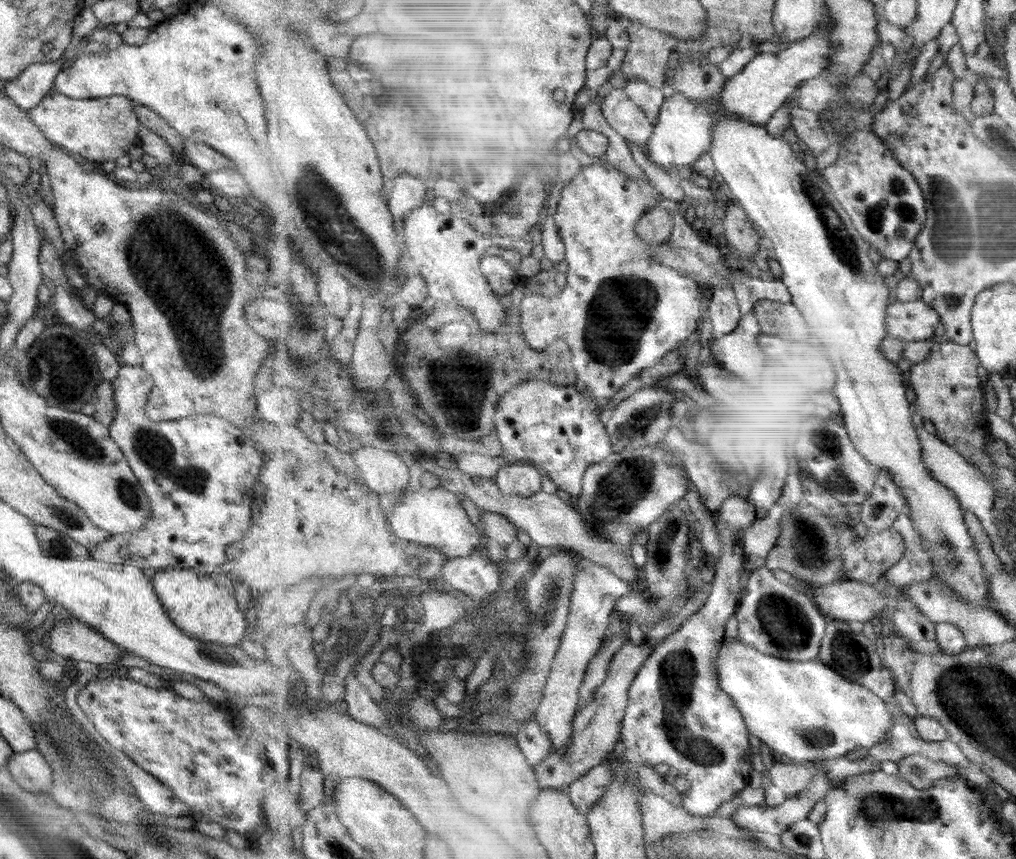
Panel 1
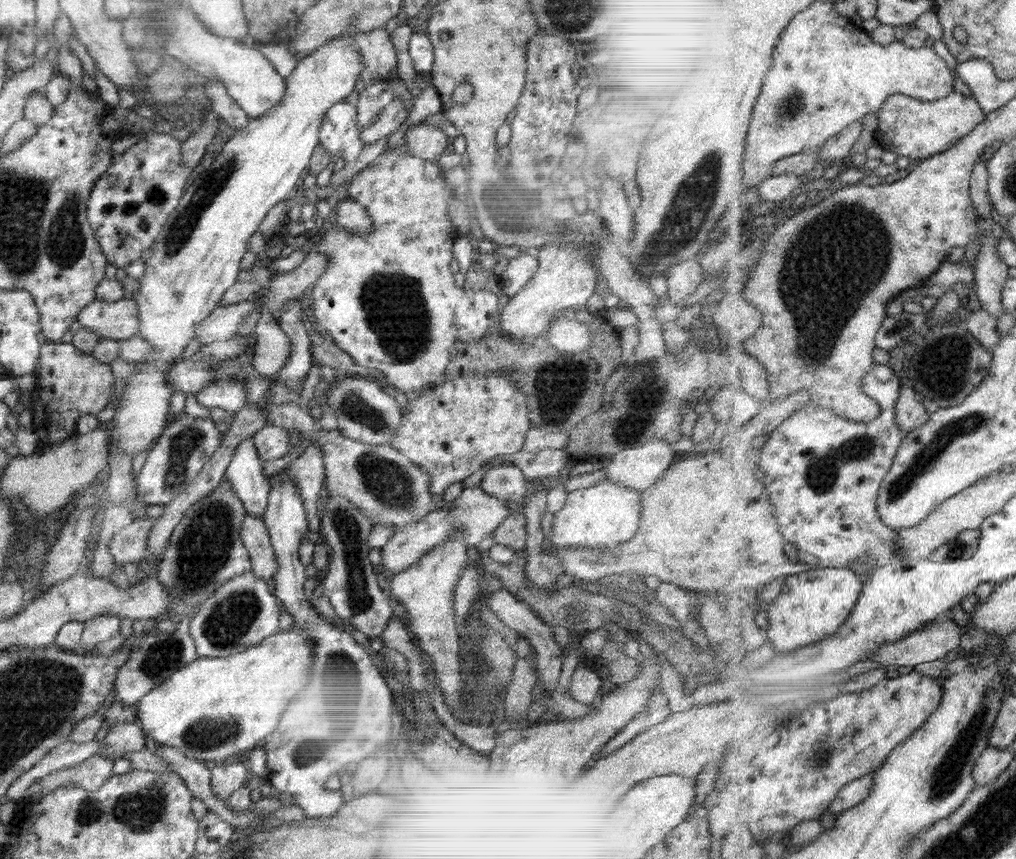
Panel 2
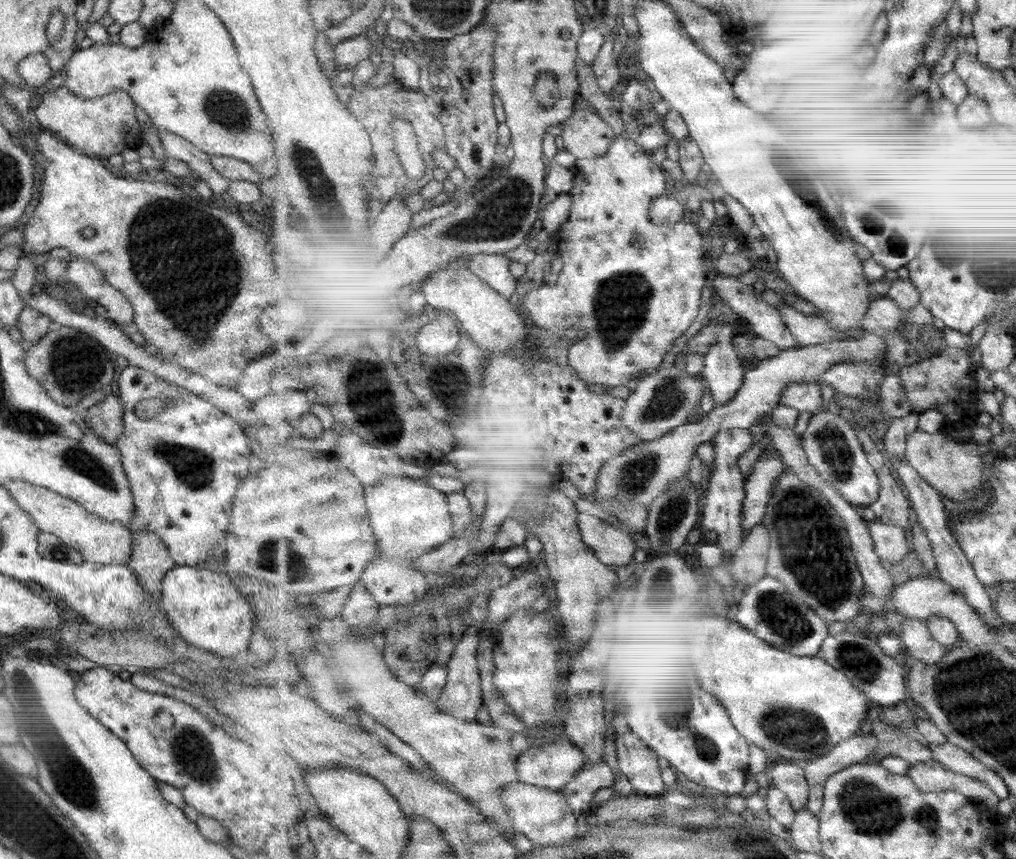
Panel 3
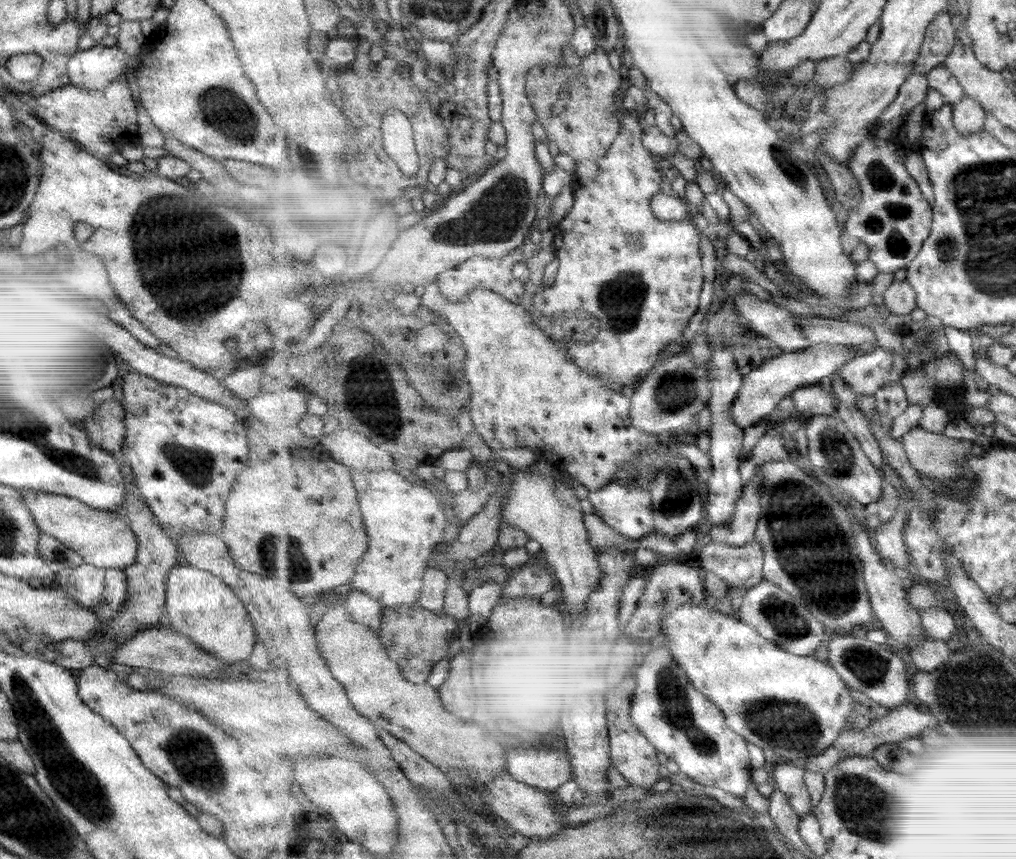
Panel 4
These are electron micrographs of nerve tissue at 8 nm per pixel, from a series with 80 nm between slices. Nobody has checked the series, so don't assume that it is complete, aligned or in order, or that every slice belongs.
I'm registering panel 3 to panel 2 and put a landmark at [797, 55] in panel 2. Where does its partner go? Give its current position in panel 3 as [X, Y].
[218, 55]

